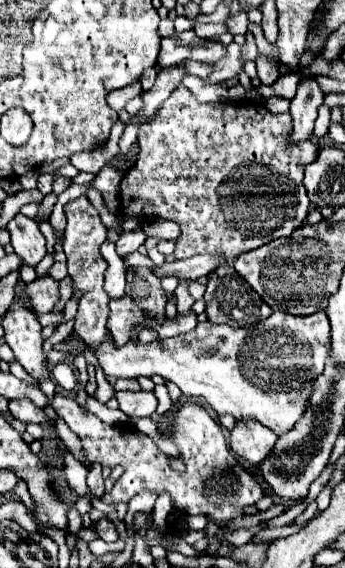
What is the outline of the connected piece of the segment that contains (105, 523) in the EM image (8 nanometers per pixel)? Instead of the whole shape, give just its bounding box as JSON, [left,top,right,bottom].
[92,518,120,542]

